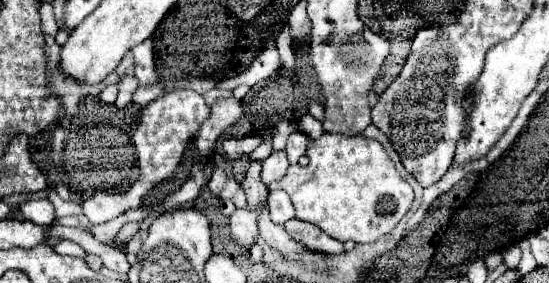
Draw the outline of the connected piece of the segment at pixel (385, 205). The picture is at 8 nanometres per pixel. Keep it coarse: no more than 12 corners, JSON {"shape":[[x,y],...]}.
{"shape":[[308,142],[274,188],[340,242],[376,242],[414,200],[384,146]]}

